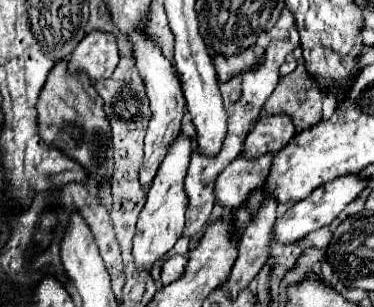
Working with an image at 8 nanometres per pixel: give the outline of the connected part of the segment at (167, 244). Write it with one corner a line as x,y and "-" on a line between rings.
180,132
176,140
168,146
168,152
158,168
152,188
148,190
146,204
140,212
140,220
138,220
138,228
134,236
134,252
132,252
138,266
144,266
150,270
154,260
162,258
168,250
172,250
176,240
182,236
184,216
188,208
188,196
184,192
184,178
190,166
190,154
192,154
192,136
186,136
184,132

